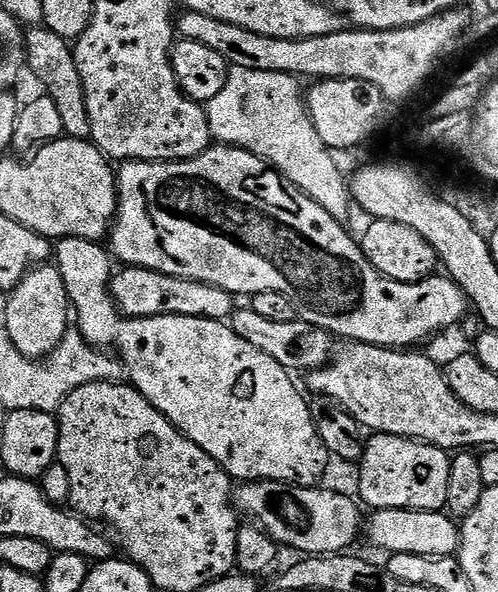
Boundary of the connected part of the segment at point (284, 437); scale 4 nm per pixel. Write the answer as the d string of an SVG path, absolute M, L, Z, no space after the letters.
M66 236L64 240L56 241L55 266L59 270L59 274L63 274L63 286L67 286L69 302L72 311L75 313L75 328L76 331L83 334L85 343L102 350L115 350L123 365L123 372L128 383L141 392L143 398L147 398L147 402L151 402L151 406L155 406L155 410L162 412L186 438L191 442L195 442L195 446L202 448L234 481L278 480L280 484L295 484L298 488L311 488L320 485L324 481L321 479L324 478L325 471L329 468L331 457L329 451L323 446L323 442L317 437L317 431L313 425L313 410L310 401L308 399L304 400L301 397L300 390L293 385L292 378L294 379L294 377L291 375L290 369L283 367L279 362L275 362L275 358L270 358L268 354L263 354L263 350L251 346L251 342L239 338L239 334L235 334L232 326L219 320L187 318L186 316L152 316L151 318L124 316L117 309L111 291L115 275L113 264L115 265L114 257L104 243L95 240L84 240L83 238L71 238L70 236Z

